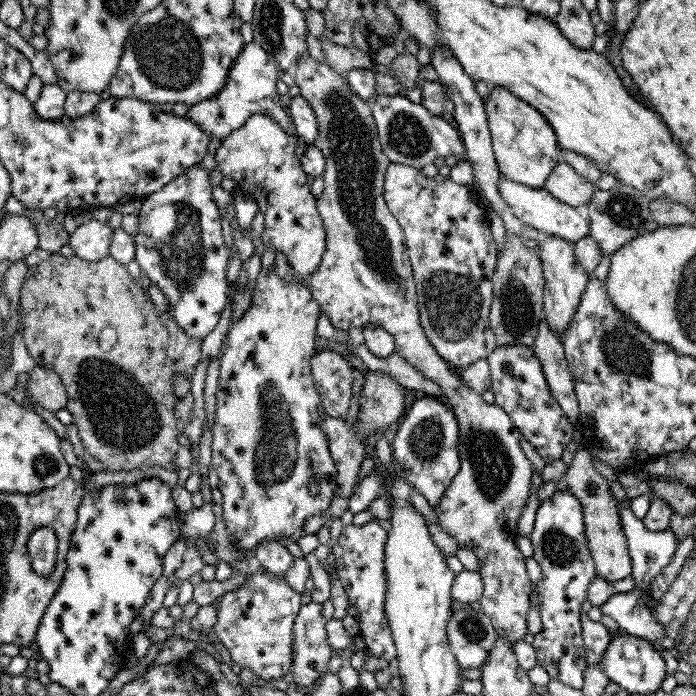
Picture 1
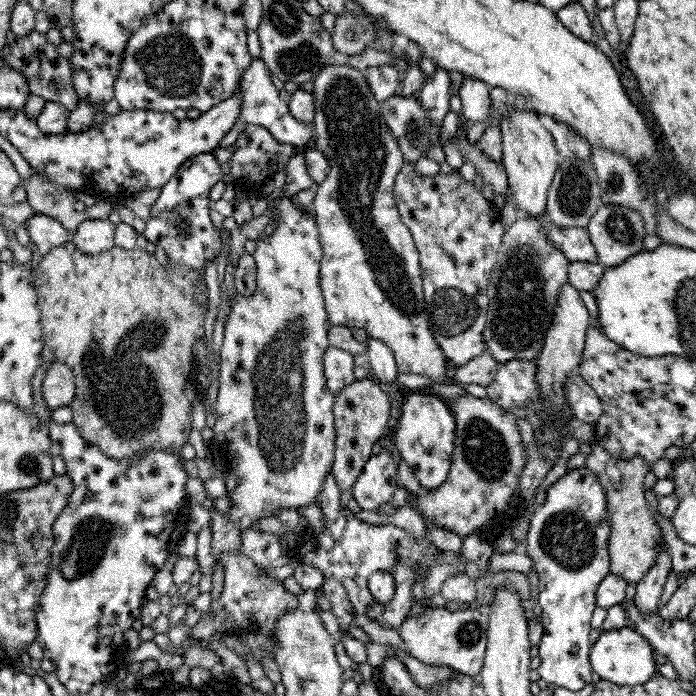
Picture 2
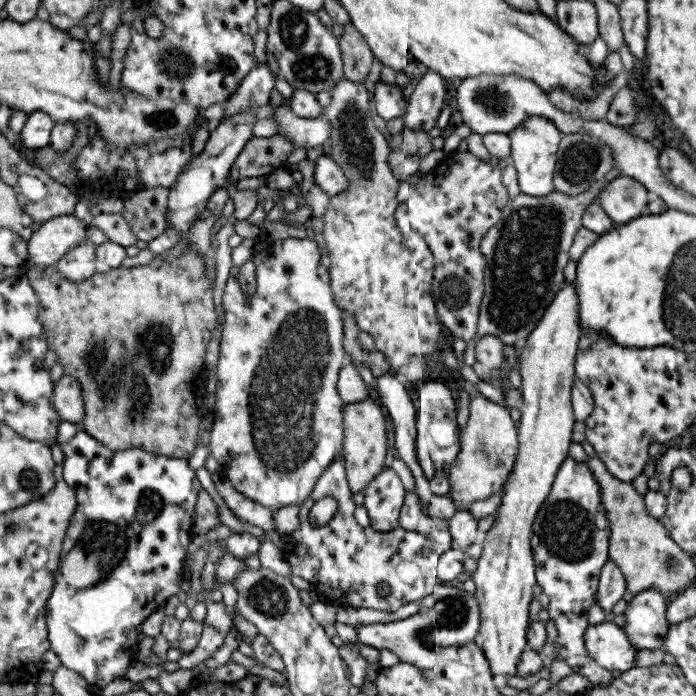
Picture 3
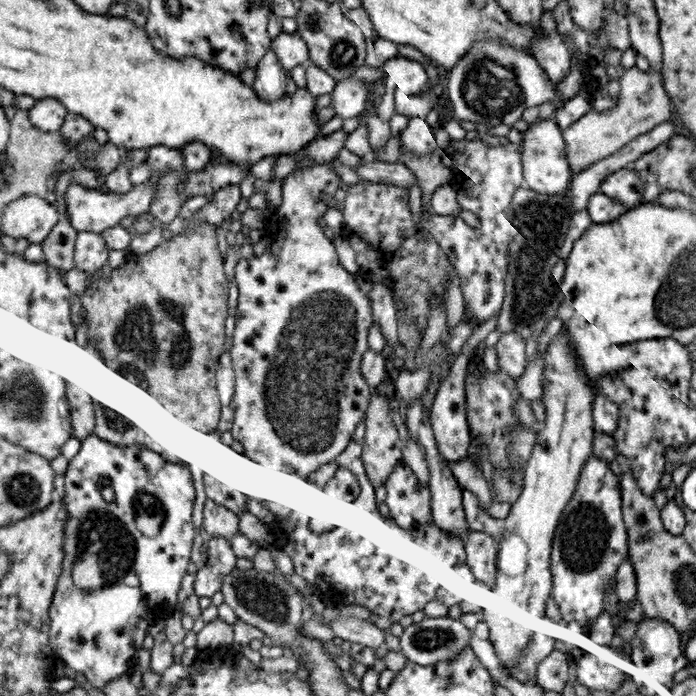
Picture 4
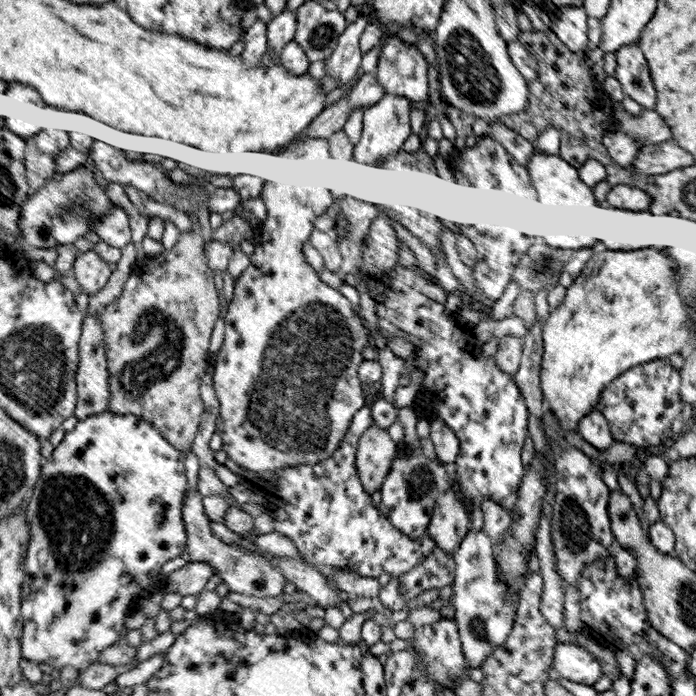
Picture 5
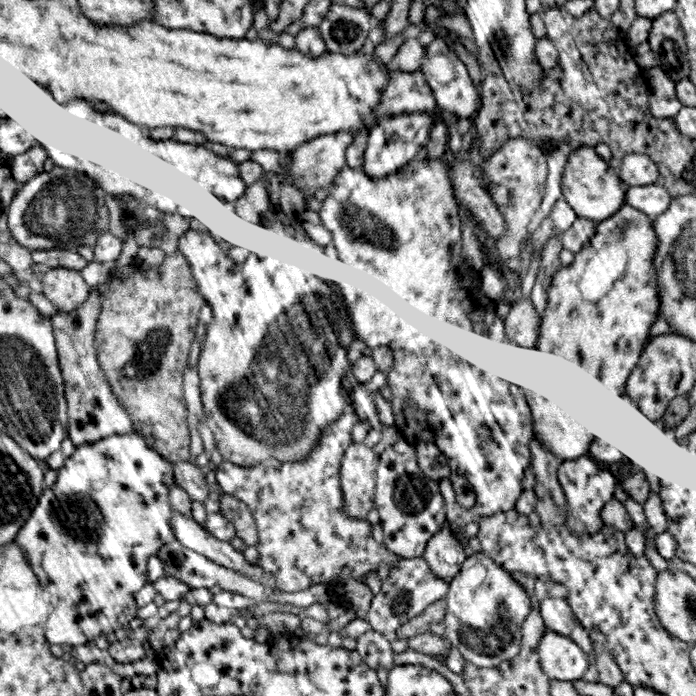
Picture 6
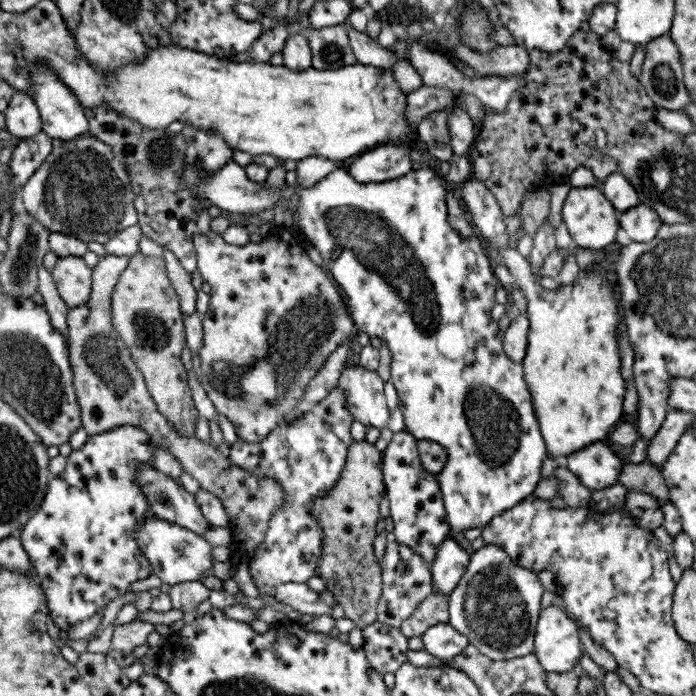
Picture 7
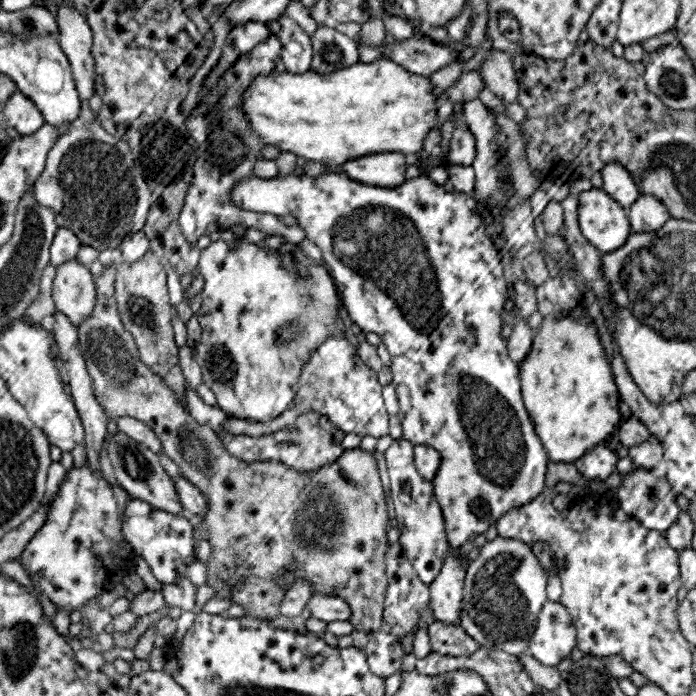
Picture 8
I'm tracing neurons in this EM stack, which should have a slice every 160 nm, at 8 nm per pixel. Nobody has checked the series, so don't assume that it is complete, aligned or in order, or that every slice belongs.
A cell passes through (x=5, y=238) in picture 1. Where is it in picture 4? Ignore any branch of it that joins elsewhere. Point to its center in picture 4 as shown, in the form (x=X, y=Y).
(x=88, y=210)

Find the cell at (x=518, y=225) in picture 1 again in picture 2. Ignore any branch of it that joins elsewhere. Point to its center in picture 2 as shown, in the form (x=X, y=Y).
(x=474, y=98)

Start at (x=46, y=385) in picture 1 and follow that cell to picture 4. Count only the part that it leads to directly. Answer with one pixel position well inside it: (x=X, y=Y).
(x=82, y=411)

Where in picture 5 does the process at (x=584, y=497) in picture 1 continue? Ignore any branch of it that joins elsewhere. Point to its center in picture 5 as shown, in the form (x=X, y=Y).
(x=677, y=603)

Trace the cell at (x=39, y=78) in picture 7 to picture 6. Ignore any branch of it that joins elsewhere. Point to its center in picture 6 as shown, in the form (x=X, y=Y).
(x=188, y=167)

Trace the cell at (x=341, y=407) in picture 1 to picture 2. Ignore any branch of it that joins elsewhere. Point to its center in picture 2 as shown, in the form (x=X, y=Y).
(x=337, y=371)

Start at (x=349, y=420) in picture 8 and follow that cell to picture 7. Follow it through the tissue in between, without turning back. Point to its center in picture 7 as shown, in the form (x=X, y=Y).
(x=364, y=397)

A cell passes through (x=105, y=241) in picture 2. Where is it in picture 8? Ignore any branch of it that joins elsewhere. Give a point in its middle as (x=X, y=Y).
(x=73, y=294)

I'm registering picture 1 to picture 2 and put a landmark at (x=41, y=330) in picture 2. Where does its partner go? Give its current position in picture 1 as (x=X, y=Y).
(x=33, y=339)

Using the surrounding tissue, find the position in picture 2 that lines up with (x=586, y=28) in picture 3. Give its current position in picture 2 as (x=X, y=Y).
(x=585, y=33)

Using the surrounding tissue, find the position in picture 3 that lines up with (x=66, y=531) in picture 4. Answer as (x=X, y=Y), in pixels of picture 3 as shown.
(x=62, y=524)

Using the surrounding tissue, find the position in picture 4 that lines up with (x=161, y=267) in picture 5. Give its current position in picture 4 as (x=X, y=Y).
(x=164, y=260)

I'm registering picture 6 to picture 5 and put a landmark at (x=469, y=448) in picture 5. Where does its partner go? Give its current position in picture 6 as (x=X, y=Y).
(x=458, y=460)

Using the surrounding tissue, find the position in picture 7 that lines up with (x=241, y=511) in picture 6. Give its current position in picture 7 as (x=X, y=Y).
(x=248, y=500)

